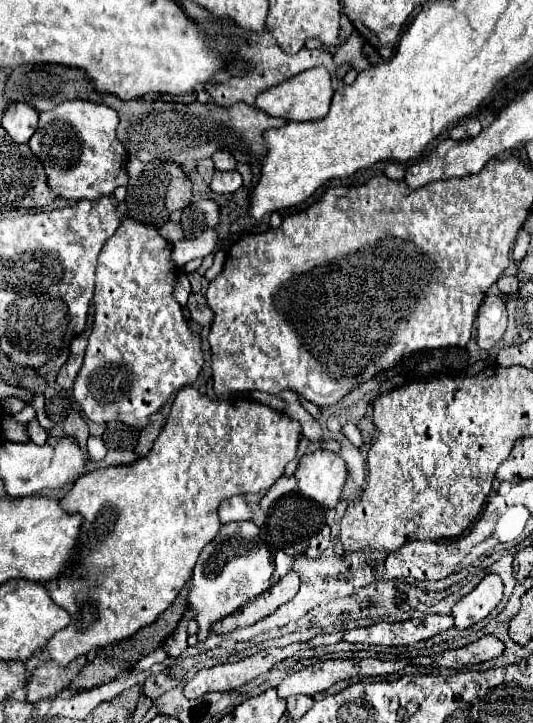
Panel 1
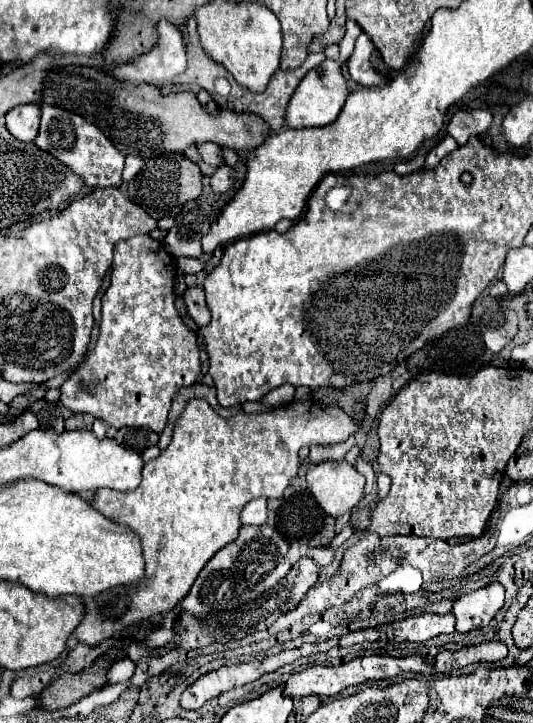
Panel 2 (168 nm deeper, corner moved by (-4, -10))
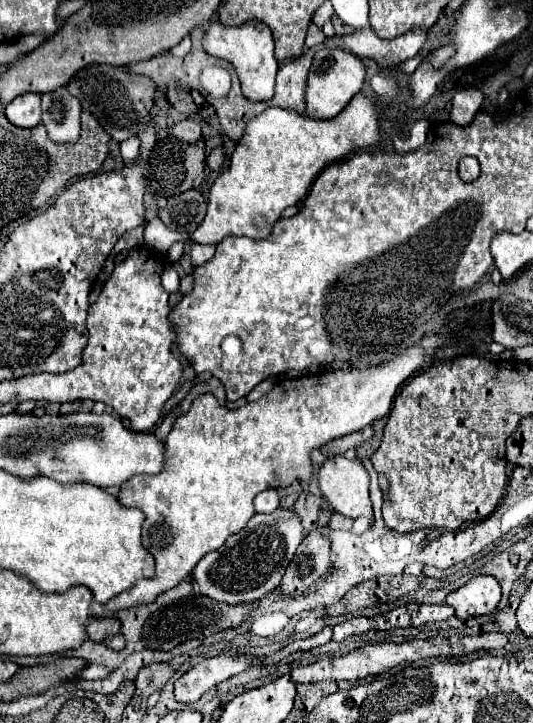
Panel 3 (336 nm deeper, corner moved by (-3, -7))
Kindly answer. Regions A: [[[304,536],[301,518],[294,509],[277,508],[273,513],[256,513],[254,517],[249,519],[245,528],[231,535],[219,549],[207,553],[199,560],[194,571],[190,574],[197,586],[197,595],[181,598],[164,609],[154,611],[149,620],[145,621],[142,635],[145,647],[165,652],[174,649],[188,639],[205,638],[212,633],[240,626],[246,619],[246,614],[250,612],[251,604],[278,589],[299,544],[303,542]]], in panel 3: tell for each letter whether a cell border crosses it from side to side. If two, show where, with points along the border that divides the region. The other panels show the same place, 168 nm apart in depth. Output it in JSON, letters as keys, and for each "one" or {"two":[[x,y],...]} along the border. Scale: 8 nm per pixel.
{"A":{"two":[[197,595],[210,596],[214,600],[225,603],[250,604]]}}

